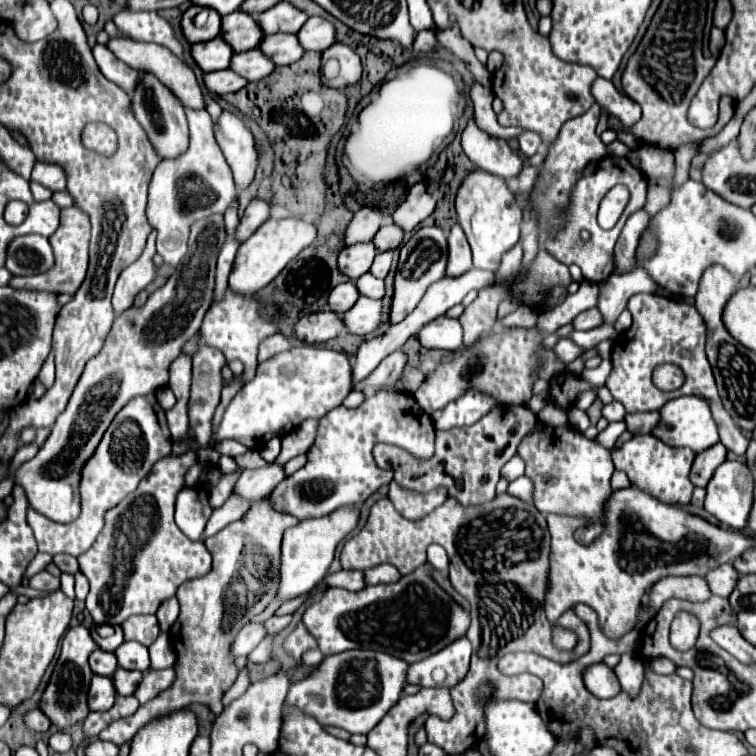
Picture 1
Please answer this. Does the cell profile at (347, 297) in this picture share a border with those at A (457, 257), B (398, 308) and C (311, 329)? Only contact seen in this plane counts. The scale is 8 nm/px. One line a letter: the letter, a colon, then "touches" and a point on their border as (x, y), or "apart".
A: apart
B: apart
C: touches (335, 312)

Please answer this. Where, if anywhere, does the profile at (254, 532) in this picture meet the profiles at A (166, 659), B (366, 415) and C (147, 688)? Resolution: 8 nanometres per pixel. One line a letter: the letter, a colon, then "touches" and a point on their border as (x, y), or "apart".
A: touches (173, 648)
B: touches (279, 510)
C: touches (163, 690)

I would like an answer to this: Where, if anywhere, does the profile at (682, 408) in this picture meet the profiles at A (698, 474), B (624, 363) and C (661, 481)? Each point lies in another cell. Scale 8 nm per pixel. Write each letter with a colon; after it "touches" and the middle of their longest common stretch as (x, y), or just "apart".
A: touches (709, 447)
B: touches (708, 405)
C: touches (673, 446)

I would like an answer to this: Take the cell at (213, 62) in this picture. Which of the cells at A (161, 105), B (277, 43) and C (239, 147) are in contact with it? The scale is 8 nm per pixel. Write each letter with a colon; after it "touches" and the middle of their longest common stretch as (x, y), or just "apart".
A: apart
B: apart
C: apart

